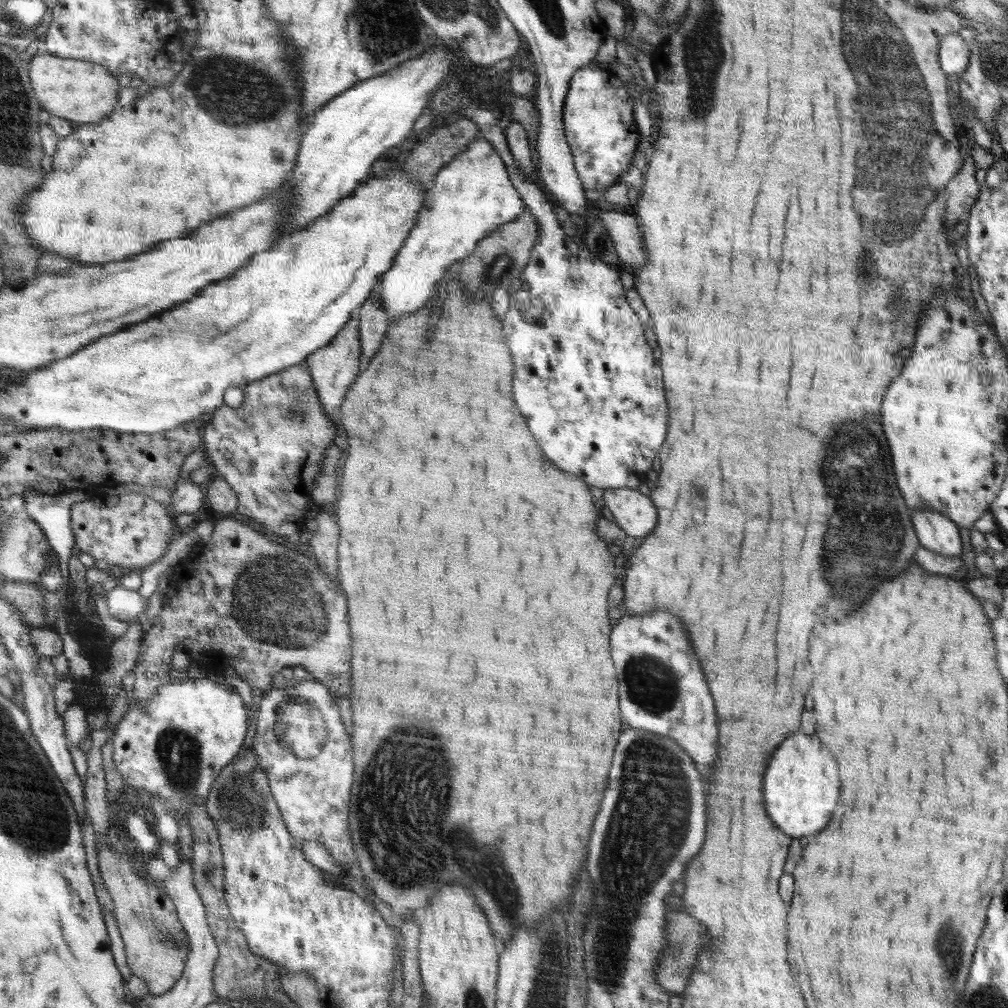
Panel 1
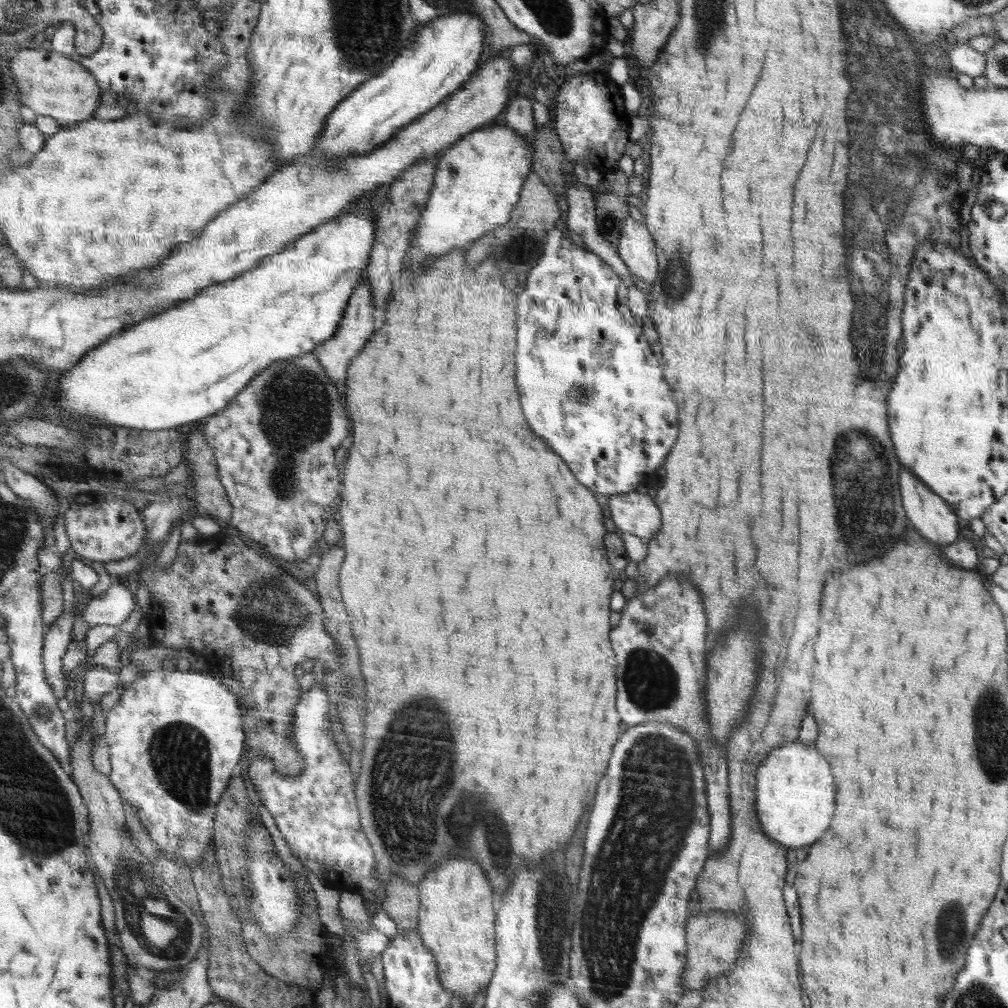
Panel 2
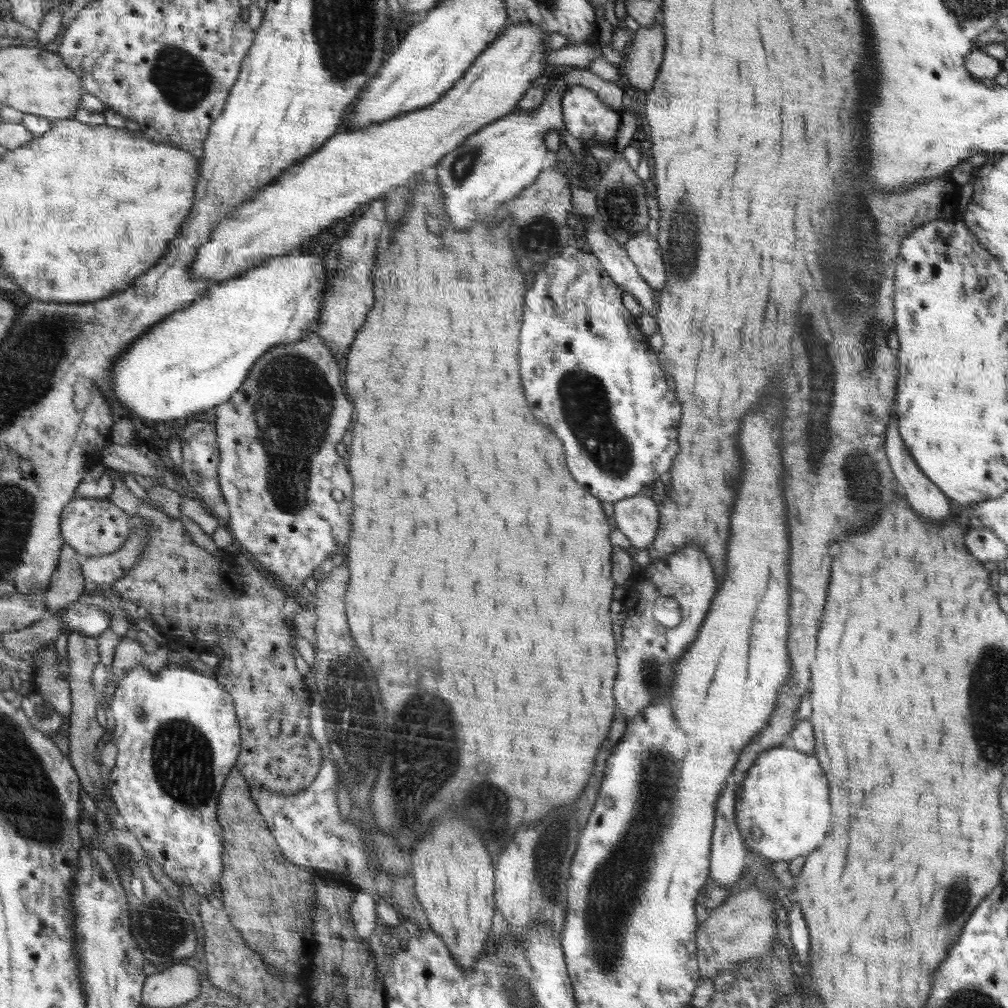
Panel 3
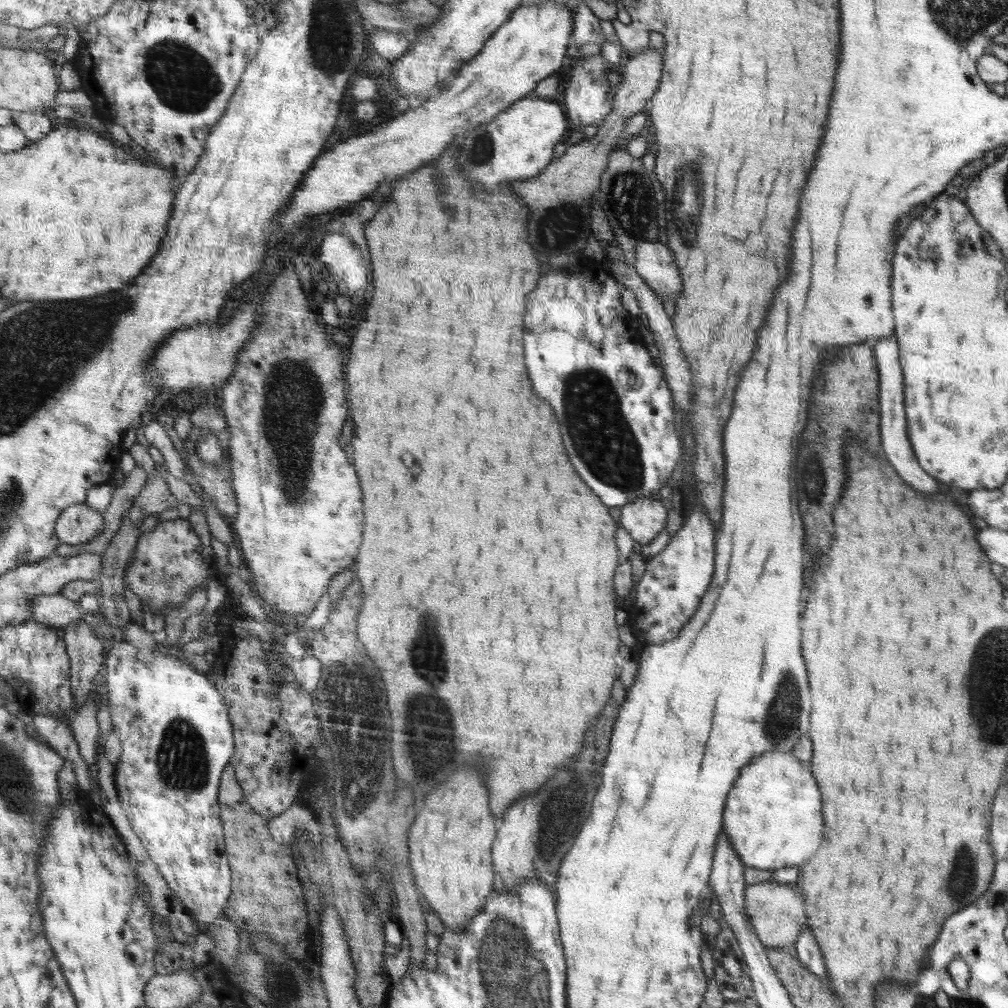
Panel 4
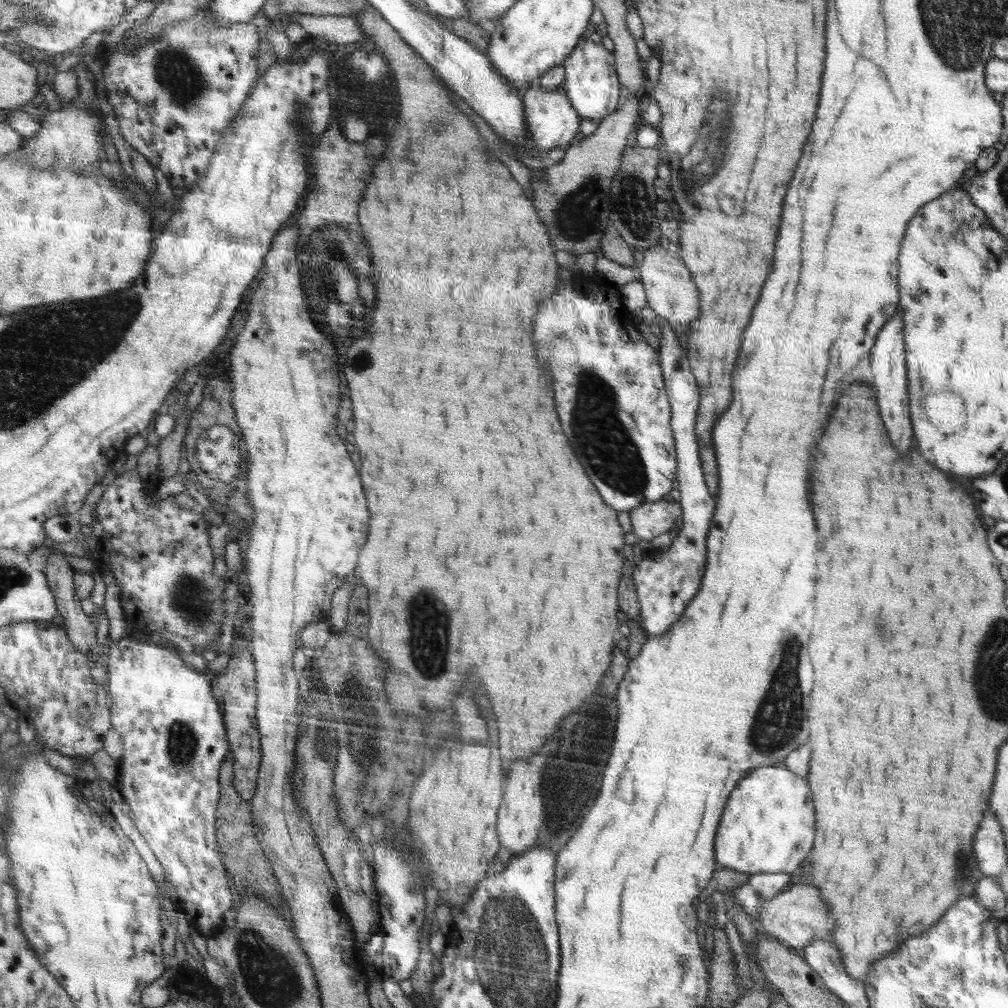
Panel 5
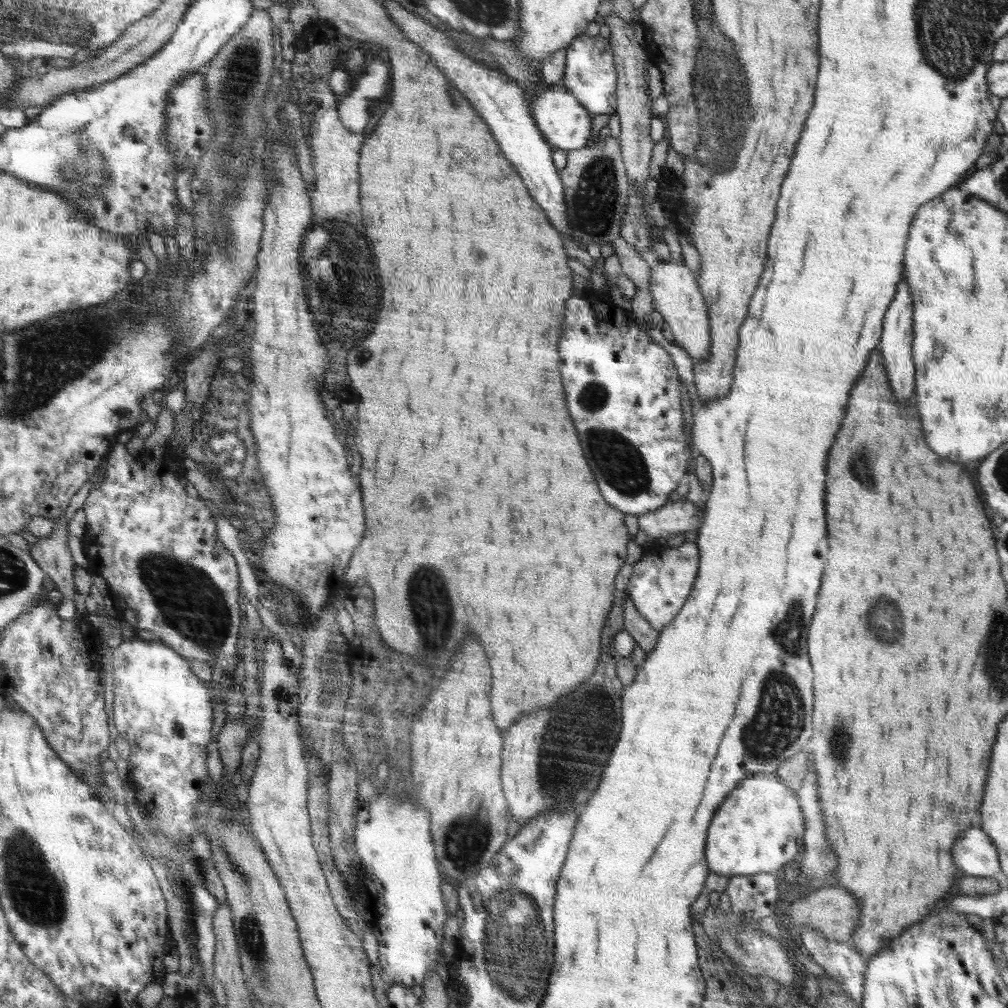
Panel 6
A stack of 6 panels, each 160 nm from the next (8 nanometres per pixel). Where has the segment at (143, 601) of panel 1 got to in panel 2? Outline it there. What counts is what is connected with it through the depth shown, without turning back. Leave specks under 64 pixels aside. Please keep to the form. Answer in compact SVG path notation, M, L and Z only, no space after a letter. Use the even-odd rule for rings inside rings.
M115 579L112 586L101 596L92 598L86 612L86 621L92 628L100 625L120 627L138 608L138 596L124 580Z

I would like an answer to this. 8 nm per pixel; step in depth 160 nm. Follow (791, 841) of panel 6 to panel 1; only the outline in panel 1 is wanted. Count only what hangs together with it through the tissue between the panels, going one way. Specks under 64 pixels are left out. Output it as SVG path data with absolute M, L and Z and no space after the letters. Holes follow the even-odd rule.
M800 730L781 743L782 750L773 754L770 774L766 774L766 806L774 814L774 823L789 836L812 836L828 824L838 804L838 766L816 736L806 736Z

